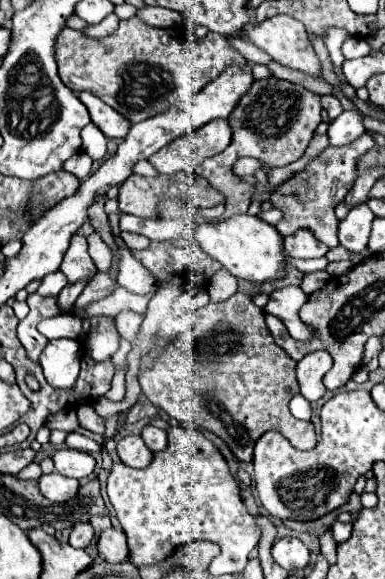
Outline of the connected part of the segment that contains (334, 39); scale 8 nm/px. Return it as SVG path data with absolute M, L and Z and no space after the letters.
M331 28L323 40L325 40L325 46L327 46L329 54L331 54L331 62L333 62L333 68L335 68L337 78L343 80L343 82L347 82L345 76L343 76L343 72L341 72L341 64L343 64L343 60L345 60L343 54L341 54L341 44L347 40L345 32L341 32L341 30L333 30L333 28Z

